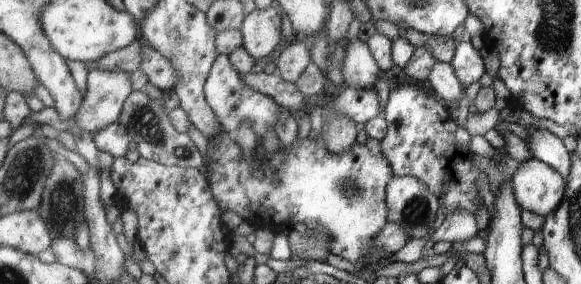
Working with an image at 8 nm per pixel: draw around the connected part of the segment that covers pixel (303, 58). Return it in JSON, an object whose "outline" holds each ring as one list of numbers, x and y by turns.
{"outline":[[303,42,290,43,274,60,277,72,289,83,294,83,311,63,310,47]]}

